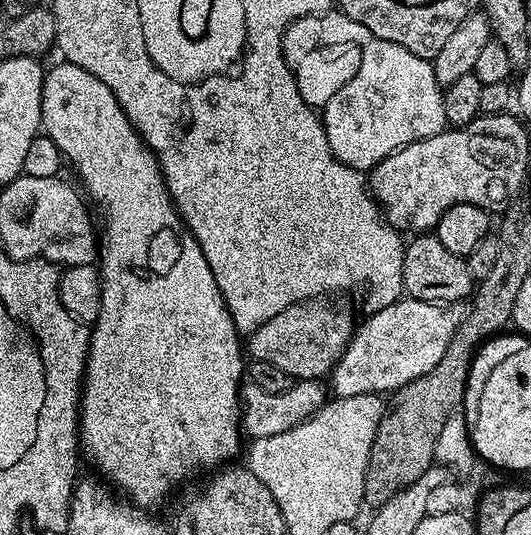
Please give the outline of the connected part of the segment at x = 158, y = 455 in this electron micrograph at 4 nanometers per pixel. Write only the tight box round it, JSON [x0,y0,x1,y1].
[41,60,247,511]

